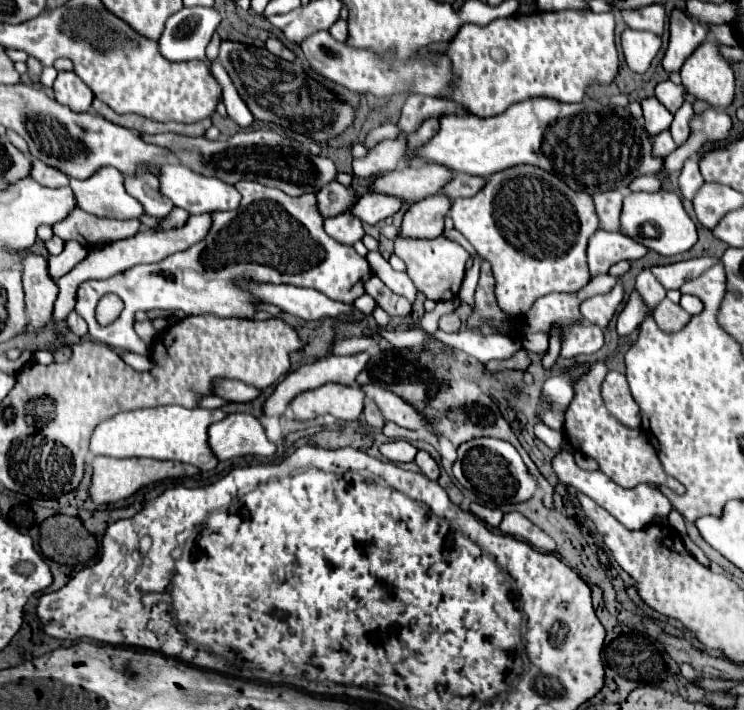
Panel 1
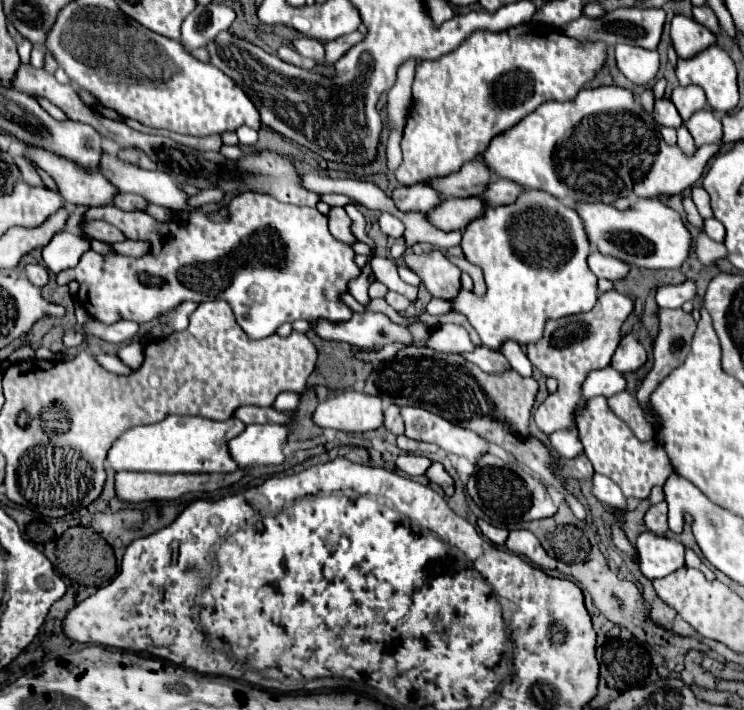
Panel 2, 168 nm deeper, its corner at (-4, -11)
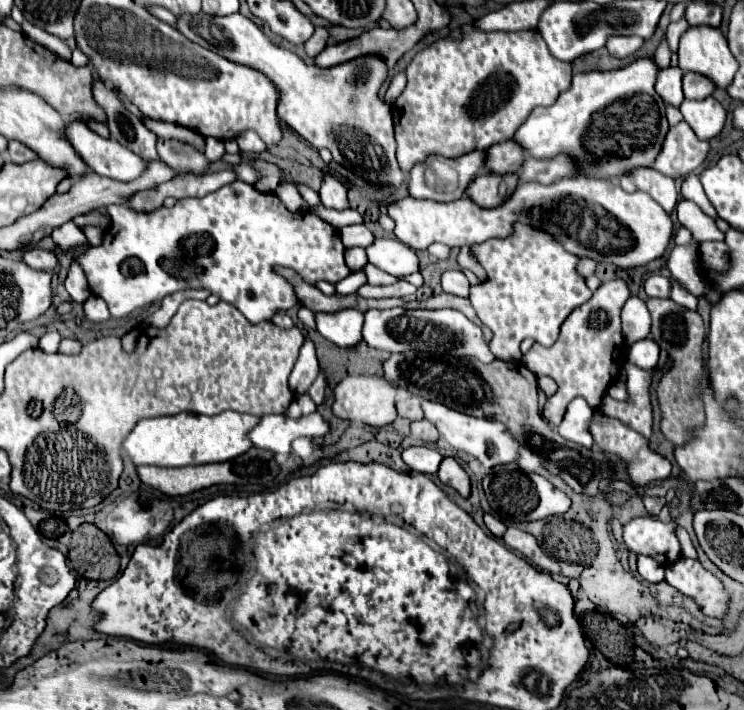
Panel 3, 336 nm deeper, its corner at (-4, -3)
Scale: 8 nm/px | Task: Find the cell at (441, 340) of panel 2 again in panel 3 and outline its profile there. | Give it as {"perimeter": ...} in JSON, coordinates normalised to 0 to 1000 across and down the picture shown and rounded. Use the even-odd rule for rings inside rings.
{"perimeter":[[[597,434],[597,437],[495,437],[489,442],[489,482],[500,490],[519,496],[546,496],[546,493],[570,493],[581,501],[610,501],[610,504],[642,504],[651,513],[664,507],[656,485],[651,482],[645,459],[632,454],[621,439]]]}

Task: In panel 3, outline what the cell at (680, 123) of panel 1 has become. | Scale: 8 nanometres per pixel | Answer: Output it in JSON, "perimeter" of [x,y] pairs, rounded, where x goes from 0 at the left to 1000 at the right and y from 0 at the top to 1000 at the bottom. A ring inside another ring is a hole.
{"perimeter":[[[914,172],[901,177],[892,206],[876,231],[876,237],[901,251],[917,251],[938,239],[954,214],[952,197],[938,197],[933,183]]]}

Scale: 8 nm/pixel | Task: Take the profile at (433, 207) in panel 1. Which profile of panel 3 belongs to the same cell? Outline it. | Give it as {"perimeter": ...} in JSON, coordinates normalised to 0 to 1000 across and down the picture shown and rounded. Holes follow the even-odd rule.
{"perimeter":[[[648,242],[632,259],[629,273],[634,282],[640,282],[640,287],[648,287],[651,293],[667,293],[677,282],[685,279],[694,259],[696,259],[696,242],[691,242],[691,245]],[[677,262],[680,262],[680,279],[677,279]]]}

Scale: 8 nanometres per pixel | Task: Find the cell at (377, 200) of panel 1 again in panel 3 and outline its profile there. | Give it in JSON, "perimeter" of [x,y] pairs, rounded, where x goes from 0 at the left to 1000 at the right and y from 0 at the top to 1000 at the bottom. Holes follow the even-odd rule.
{"perimeter":[[[645,211],[629,214],[610,225],[602,223],[599,231],[597,231],[597,223],[591,225],[594,225],[591,245],[589,239],[578,245],[581,220],[573,223],[570,228],[562,228],[551,239],[551,256],[548,256],[551,276],[583,282],[583,285],[608,285],[621,279],[629,259],[651,239],[653,214],[645,214]]]}

